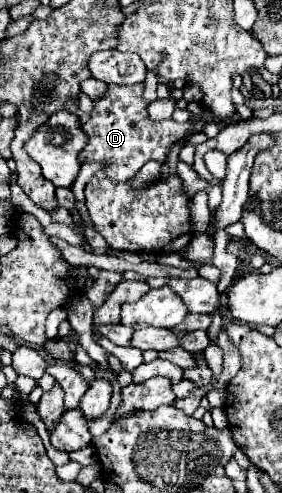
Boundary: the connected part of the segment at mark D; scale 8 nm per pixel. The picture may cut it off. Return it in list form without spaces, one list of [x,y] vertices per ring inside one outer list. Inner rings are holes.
[[[110,85],[106,95],[98,101],[94,101],[94,111],[92,111],[92,119],[88,123],[82,125],[82,129],[88,133],[90,141],[86,145],[86,149],[80,153],[80,161],[84,163],[88,161],[104,161],[108,179],[112,181],[128,181],[130,177],[134,177],[140,167],[150,161],[156,159],[160,163],[164,163],[168,147],[182,139],[184,135],[194,131],[194,121],[186,121],[186,123],[176,123],[174,119],[166,119],[160,123],[154,123],[148,119],[146,107],[148,103],[142,99],[142,89],[144,85]]]

